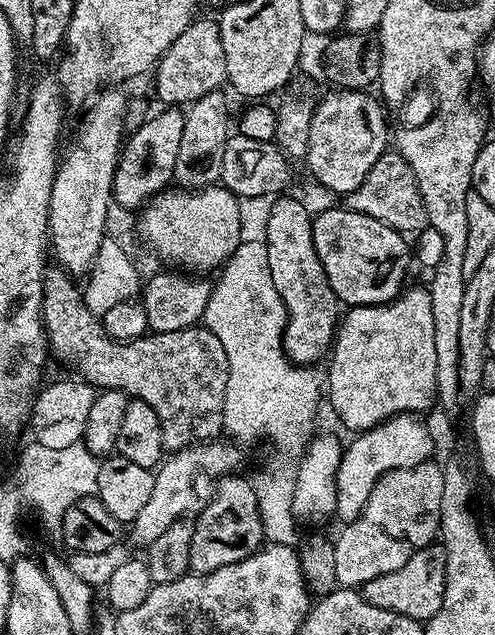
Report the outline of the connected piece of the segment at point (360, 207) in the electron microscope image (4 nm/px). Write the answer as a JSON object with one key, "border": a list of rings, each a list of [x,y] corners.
{"border":[[[386,151],[370,167],[366,179],[362,179],[362,187],[347,194],[346,205],[354,212],[361,212],[372,219],[388,224],[392,229],[403,235],[415,235],[428,228],[426,207],[422,203],[422,195],[418,191],[418,179],[414,179],[414,171],[410,171],[410,163],[402,159],[395,151]]]}

